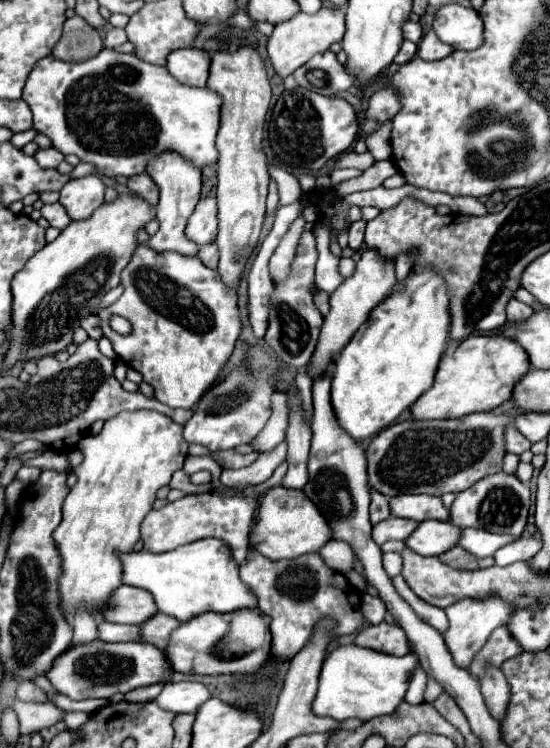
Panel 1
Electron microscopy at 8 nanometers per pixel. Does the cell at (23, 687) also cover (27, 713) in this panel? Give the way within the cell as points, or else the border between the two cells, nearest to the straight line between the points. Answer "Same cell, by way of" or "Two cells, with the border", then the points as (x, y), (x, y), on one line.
Two cells, with the border (17, 699), (21, 700), (21, 702), (29, 702), (36, 704), (49, 703)

